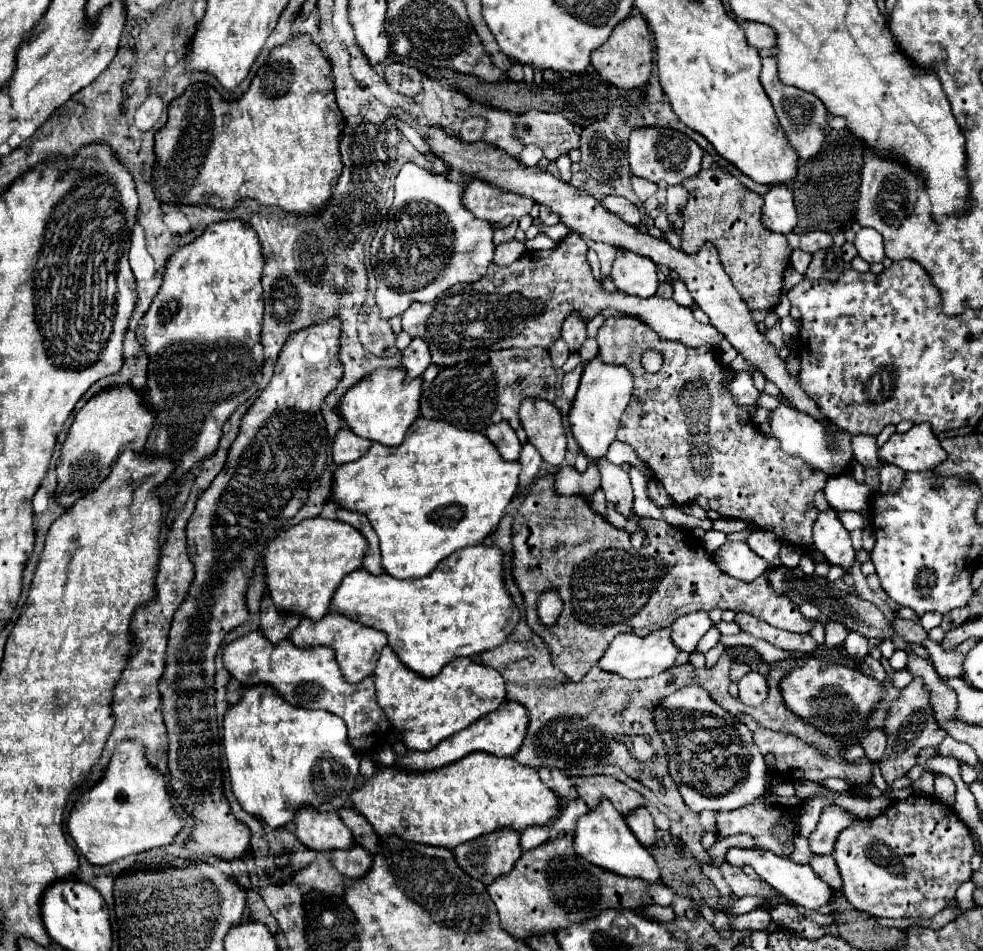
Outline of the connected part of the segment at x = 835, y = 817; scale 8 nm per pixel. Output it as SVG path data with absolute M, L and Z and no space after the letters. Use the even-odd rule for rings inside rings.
M830 804L822 810L820 820L816 830L812 832L810 840L810 850L814 854L830 854L834 850L834 842L838 832L848 828L852 824L852 814L836 804Z

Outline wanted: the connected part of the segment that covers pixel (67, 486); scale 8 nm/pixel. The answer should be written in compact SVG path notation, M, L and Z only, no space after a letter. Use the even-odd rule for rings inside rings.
M108 388L96 396L92 396L76 414L66 442L62 446L62 456L56 466L58 474L58 486L56 486L56 498L76 498L74 494L82 492L88 494L90 486L94 482L102 482L118 456L130 448L132 452L142 452L146 438L152 430L154 416L150 414L150 408L142 402L140 394L132 388Z

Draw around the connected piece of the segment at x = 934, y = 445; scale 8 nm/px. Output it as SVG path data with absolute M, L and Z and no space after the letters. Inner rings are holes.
M918 424L904 434L896 432L884 448L878 450L878 458L882 462L896 464L906 472L922 472L942 464L948 454L940 446L932 428L928 428L928 424Z

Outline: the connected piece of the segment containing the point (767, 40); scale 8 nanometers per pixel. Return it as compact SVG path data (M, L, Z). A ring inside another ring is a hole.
M744 22L744 32L746 32L746 40L750 46L758 48L758 50L774 50L776 48L776 30L766 26L766 24L758 24L758 22Z

